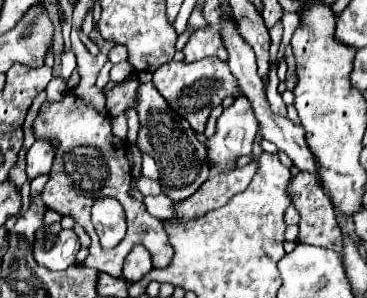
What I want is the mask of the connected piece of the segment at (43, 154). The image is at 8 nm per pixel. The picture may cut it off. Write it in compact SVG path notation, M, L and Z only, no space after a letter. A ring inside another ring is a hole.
M37 139L27 151L27 175L35 179L39 173L49 173L53 157L55 149L51 147L51 143L45 139Z

